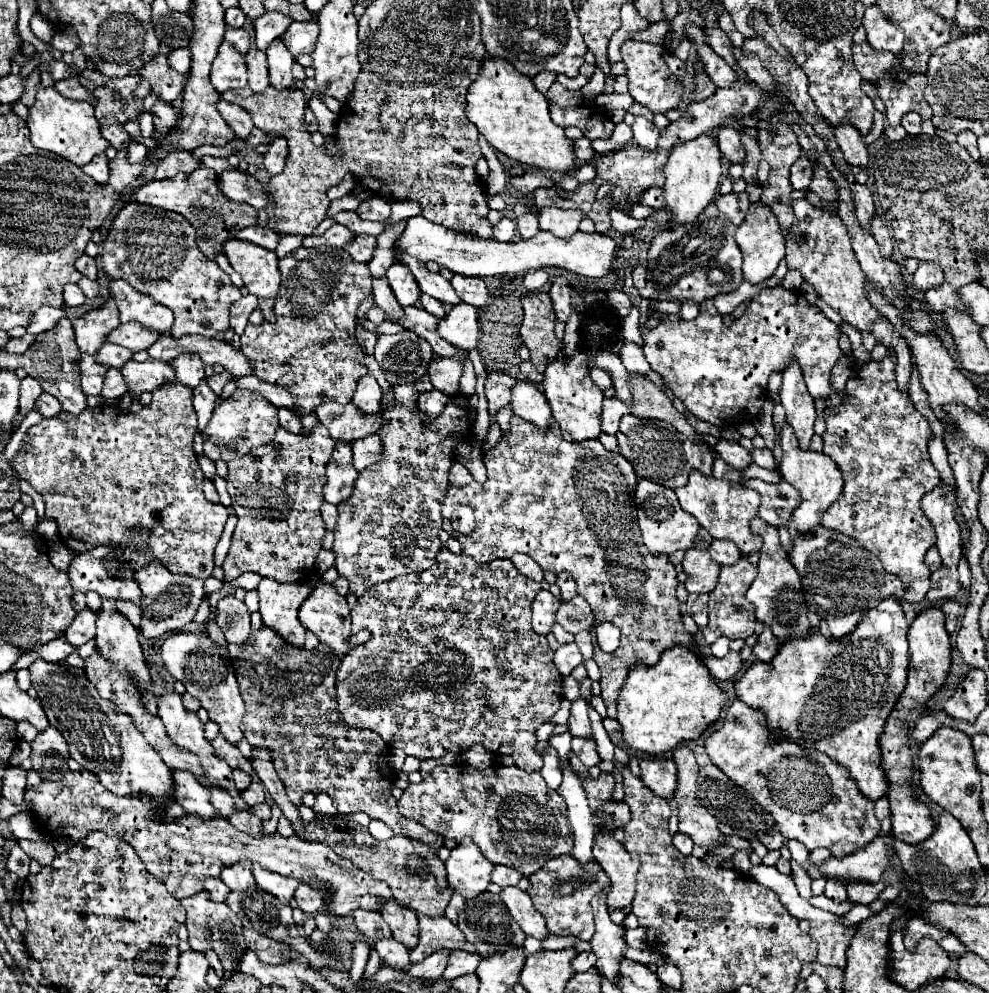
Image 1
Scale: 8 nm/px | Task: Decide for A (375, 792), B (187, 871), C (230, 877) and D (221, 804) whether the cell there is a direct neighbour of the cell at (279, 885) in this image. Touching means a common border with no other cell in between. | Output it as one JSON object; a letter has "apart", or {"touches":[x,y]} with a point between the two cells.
{"A":"apart","B":{"touches":[276,872]},"C":{"touches":[253,876]},"D":"apart"}

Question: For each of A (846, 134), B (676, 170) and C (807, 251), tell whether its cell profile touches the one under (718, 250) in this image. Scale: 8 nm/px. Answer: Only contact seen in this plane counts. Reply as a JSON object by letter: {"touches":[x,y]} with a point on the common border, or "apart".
{"A":"apart","B":{"touches":[695,219]},"C":"apart"}

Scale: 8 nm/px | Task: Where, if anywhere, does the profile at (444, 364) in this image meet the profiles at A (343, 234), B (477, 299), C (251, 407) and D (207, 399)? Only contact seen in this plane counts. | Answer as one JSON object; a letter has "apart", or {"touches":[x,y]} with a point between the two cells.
{"A":"apart","B":"apart","C":"apart","D":"apart"}

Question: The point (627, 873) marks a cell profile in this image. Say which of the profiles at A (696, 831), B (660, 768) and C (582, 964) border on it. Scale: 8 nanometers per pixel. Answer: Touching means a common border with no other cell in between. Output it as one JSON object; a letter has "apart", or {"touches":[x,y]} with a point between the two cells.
{"A":"apart","B":"apart","C":"apart"}

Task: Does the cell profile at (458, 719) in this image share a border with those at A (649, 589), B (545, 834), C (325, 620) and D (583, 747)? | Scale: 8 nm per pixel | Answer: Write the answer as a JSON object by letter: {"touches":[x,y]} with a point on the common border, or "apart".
{"A":{"touches":[484,562]},"B":{"touches":[526,770]},"C":{"touches":[357,632]},"D":"apart"}

